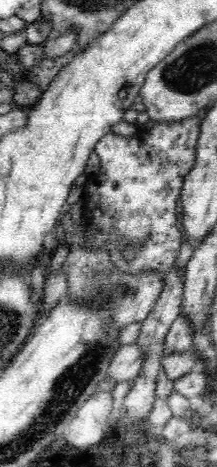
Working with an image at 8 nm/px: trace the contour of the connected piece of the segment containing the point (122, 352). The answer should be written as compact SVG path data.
M126 344L112 358L110 368L108 368L108 376L110 378L114 376L116 382L132 380L132 378L136 380L140 376L140 372L142 372L144 360L146 360L146 354L142 352L140 344Z

